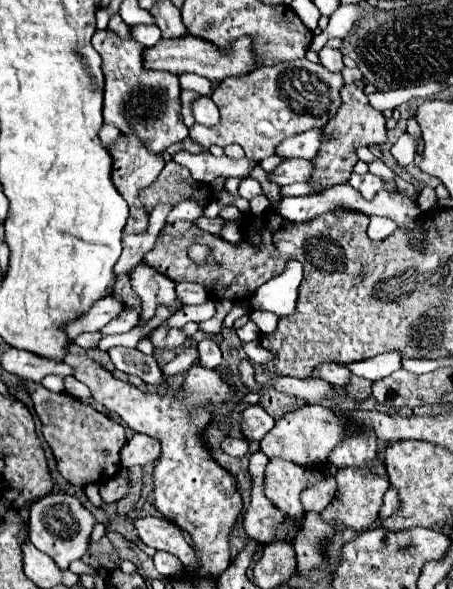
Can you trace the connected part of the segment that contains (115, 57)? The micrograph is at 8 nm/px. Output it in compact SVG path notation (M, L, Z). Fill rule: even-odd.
M97 30L91 44L103 60L103 120L117 126L123 134L139 134L141 142L145 142L145 146L155 154L165 152L175 142L183 142L189 136L189 128L181 120L179 78L167 72L145 70L143 46L135 40L119 38L111 30Z

